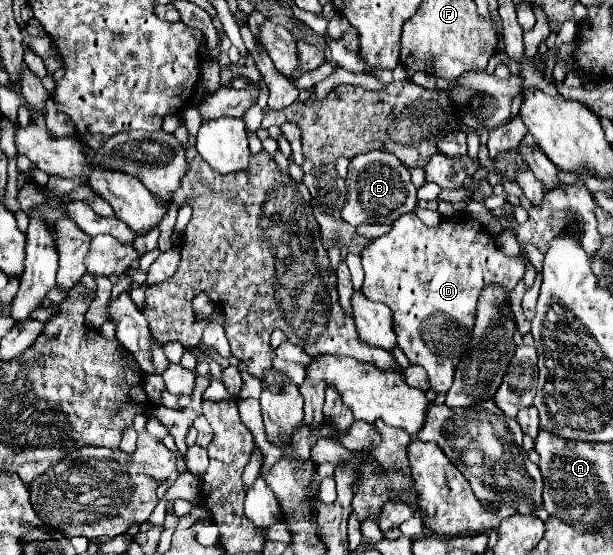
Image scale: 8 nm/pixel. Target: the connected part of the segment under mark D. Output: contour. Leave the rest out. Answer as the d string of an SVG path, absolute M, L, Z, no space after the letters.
M413 212L393 222L389 234L375 238L363 252L363 294L383 302L393 312L397 344L411 364L427 370L431 390L447 392L455 364L463 354L475 322L477 298L483 286L497 282L511 290L525 272L521 256L505 256L485 226L463 214L443 218L441 224L425 226Z

